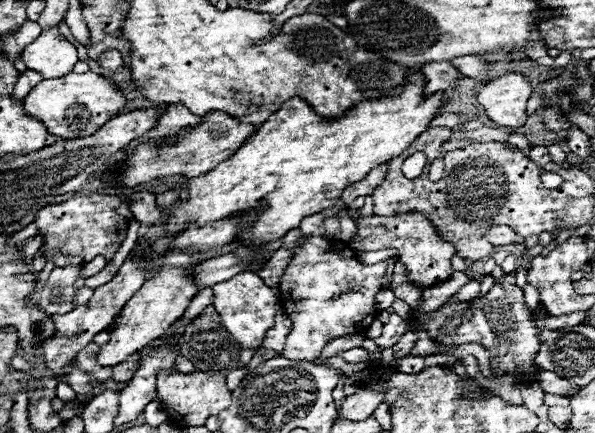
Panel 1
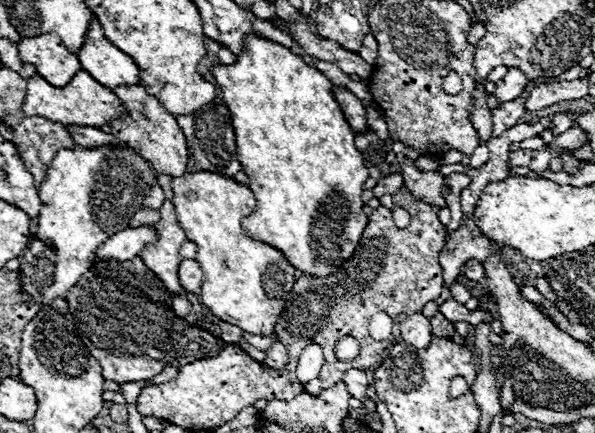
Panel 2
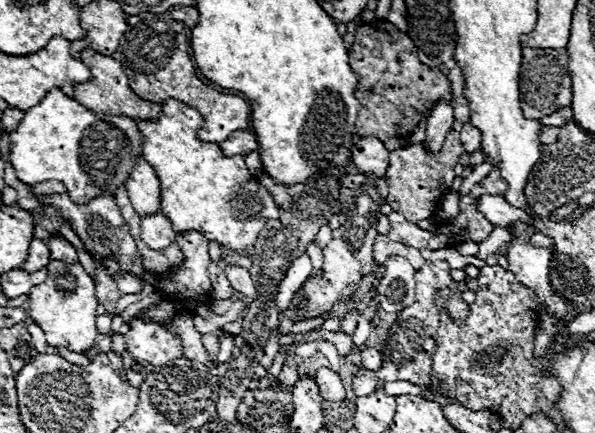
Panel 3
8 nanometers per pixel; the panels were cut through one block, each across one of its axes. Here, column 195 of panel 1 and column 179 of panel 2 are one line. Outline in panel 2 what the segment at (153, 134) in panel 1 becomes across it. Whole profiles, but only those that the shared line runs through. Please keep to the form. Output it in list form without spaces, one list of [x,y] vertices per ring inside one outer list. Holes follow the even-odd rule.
[[[206,104],[200,110],[196,110],[194,114],[176,116],[176,120],[178,120],[178,126],[182,128],[182,132],[186,136],[188,148],[206,156],[206,160],[212,164],[212,166],[198,166],[200,170],[216,172],[216,174],[222,174],[228,178],[232,178],[236,172],[242,170],[242,164],[238,162],[238,156],[236,156],[236,142],[234,142],[230,112],[224,104]]]

